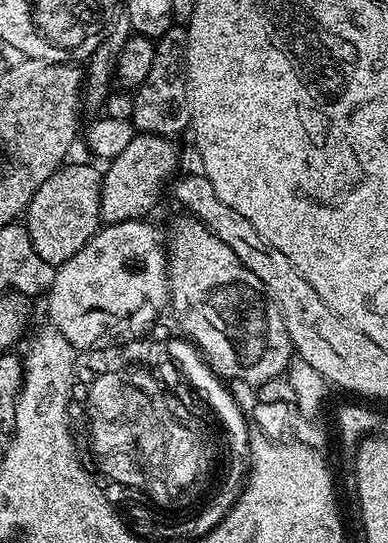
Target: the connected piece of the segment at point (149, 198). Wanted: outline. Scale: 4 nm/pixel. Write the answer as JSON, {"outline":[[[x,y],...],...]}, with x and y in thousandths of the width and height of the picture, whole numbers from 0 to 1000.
{"outline":[[[356,243],[335,265],[325,265],[325,274],[304,280],[304,287],[276,300],[278,315],[265,315],[258,337],[260,411],[325,409],[379,396],[371,392],[399,376],[423,333],[428,343],[436,330],[456,319],[454,304],[464,298],[464,284],[454,278],[454,265],[438,254]]]}

